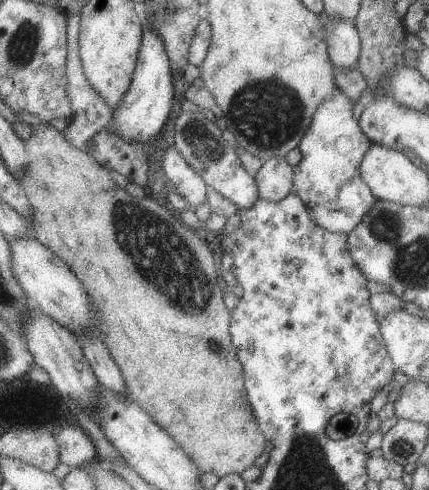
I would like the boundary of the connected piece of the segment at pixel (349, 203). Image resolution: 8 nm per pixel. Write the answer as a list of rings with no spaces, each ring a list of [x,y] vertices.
[[[340,88],[328,100],[324,100],[312,114],[310,128],[298,146],[302,158],[292,168],[292,192],[300,196],[300,200],[308,208],[308,216],[312,216],[312,220],[320,228],[332,234],[346,236],[364,220],[364,216],[376,204],[368,184],[364,184],[364,180],[358,176],[360,162],[372,142],[364,136],[352,108],[354,102]]]

